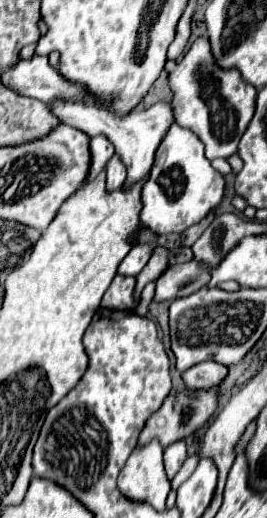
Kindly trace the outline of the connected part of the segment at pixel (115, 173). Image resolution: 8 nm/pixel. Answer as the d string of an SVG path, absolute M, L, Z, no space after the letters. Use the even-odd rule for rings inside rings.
M114 156L114 158L108 162L106 170L108 170L106 190L108 190L108 192L114 192L114 190L118 190L118 188L124 184L124 178L126 178L126 166L122 164L122 160L120 160L118 156Z

